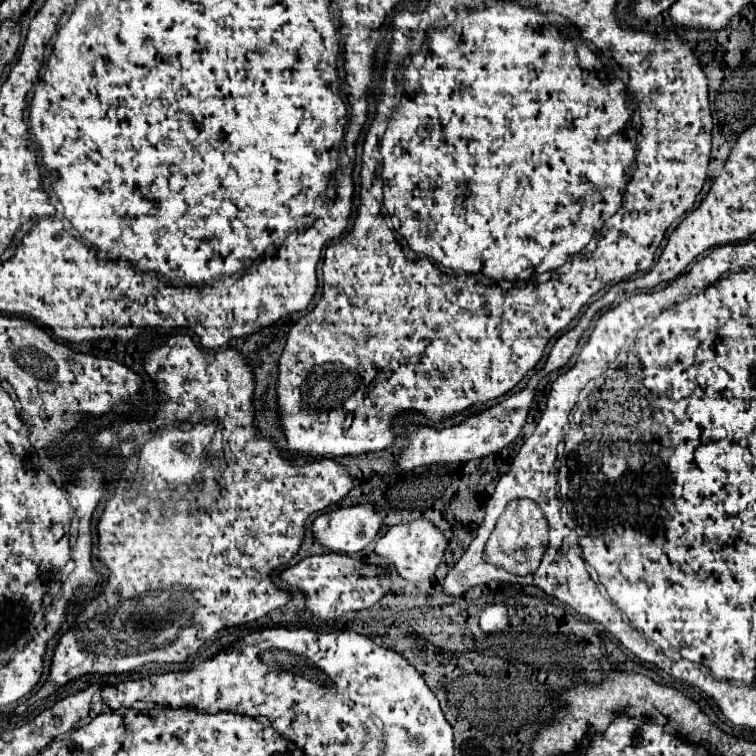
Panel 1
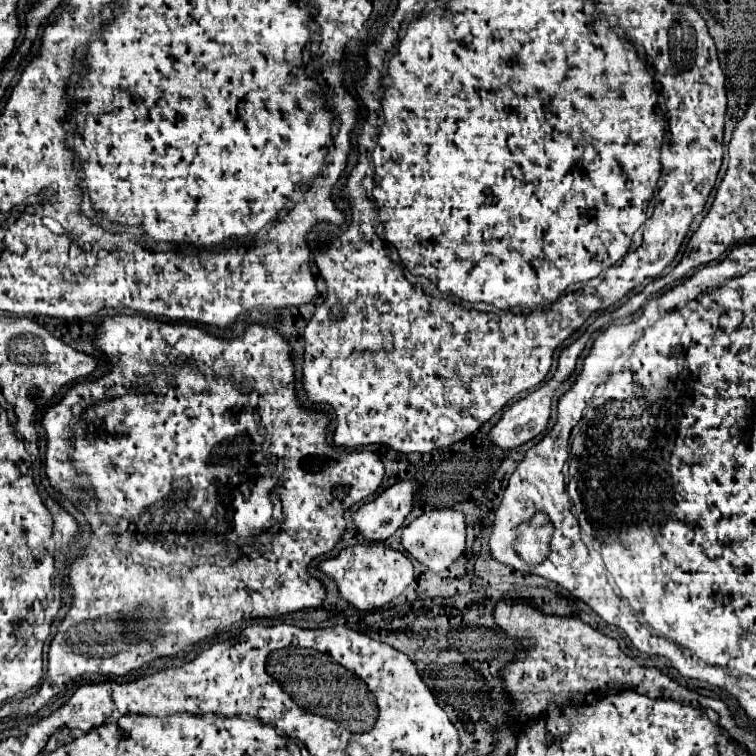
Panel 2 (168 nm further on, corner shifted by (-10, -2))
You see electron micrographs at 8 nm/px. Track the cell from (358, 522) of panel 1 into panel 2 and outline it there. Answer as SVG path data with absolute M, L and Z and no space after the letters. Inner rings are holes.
M403 480L385 488L373 502L363 504L353 514L357 532L369 542L385 542L393 536L411 512L415 488L417 482Z

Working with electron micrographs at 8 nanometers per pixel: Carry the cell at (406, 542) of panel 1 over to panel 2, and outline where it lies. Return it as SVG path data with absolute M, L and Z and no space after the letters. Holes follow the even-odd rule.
M443 508L443 510L427 510L419 518L415 518L409 526L403 528L401 546L409 556L419 560L431 572L447 570L465 550L465 516L461 512Z

